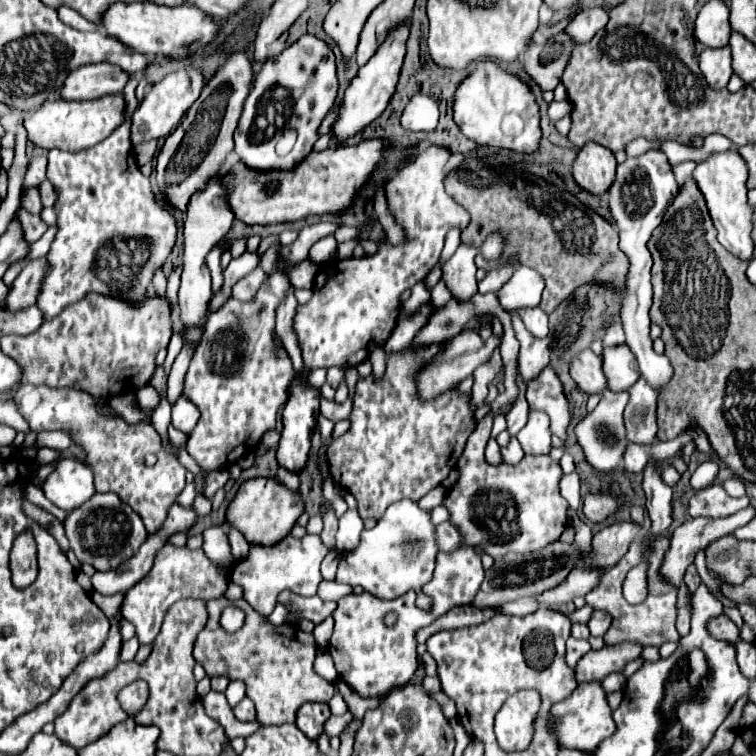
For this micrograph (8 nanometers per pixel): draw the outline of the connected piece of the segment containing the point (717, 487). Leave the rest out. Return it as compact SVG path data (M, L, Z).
M714 483L702 491L696 491L696 495L688 503L688 515L690 517L708 517L708 519L718 519L718 517L730 517L738 513L740 509L748 507L750 499L744 495L740 499L730 497L722 483Z

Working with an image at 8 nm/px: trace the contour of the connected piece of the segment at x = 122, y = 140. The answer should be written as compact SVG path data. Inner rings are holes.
M132 75L130 83L124 89L124 101L126 101L126 121L110 133L104 141L98 145L68 153L60 149L50 149L48 153L48 181L56 189L56 209L58 209L58 233L56 239L46 255L48 259L48 271L42 279L42 289L38 293L36 305L42 309L45 320L50 320L68 305L74 305L82 301L88 293L100 293L106 297L114 297L126 303L132 303L134 307L142 305L142 301L148 299L148 287L152 283L154 271L164 265L166 257L170 255L174 247L174 239L178 235L176 225L176 209L170 207L164 199L160 199L150 179L144 177L134 161L134 151L130 143L130 125L132 125L132 113L138 107L138 101L134 97L134 89L138 85L138 75Z

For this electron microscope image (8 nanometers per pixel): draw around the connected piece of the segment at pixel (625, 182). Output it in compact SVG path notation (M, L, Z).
M648 151L640 157L628 157L626 163L618 165L616 181L610 187L610 211L614 217L614 223L620 229L620 249L626 253L630 261L628 271L628 289L622 297L622 323L626 331L626 345L632 349L632 353L638 359L640 375L642 379L656 391L662 391L662 385L672 379L672 365L666 355L658 355L652 349L650 339L650 317L648 309L652 305L652 283L650 283L650 251L646 247L652 231L662 223L664 211L670 205L670 201L678 195L678 183L672 173L672 165L668 163L664 153Z

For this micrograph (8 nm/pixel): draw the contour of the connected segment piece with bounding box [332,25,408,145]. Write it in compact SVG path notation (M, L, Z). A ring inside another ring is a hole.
M400 25L400 27L392 29L390 35L386 37L386 41L376 51L376 55L364 67L360 67L358 75L352 79L352 83L346 89L344 99L338 107L338 119L332 125L334 145L342 145L346 139L360 133L366 125L370 125L374 119L378 119L384 113L388 101L392 99L392 95L396 91L400 67L402 67L404 53L406 53L406 39L408 39L408 25Z

